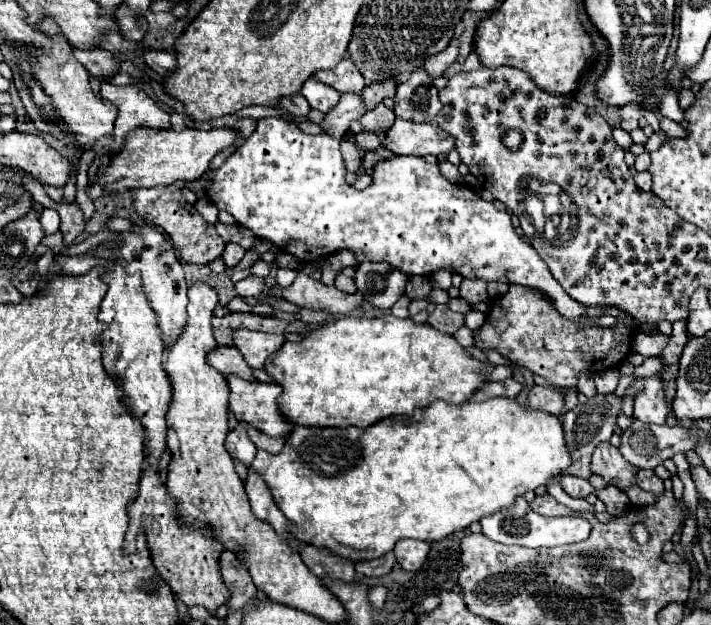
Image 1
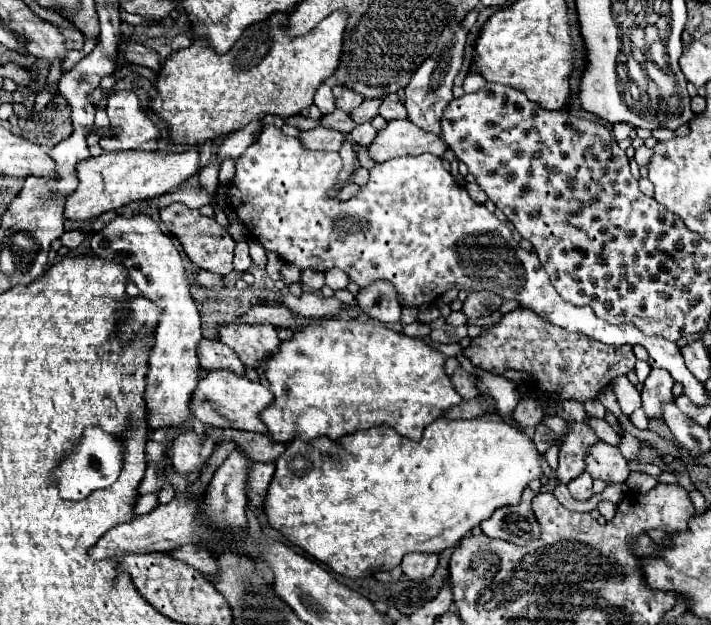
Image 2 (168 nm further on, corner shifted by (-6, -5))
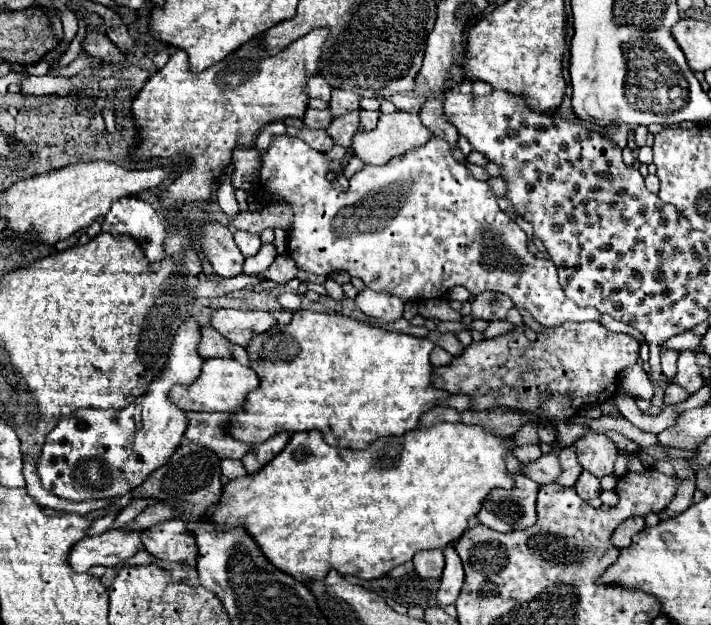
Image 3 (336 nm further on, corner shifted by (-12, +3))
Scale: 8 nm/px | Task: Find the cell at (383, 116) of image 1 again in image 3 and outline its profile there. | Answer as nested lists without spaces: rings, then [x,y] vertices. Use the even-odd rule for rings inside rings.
[[[306,109],[304,113],[304,127],[310,127],[310,129],[326,129],[332,121],[330,113],[328,111],[318,111],[318,109]]]

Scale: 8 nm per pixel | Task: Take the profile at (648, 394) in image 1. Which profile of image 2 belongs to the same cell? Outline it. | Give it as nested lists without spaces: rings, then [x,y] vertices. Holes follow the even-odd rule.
[[[652,369],[642,389],[642,409],[648,419],[662,419],[662,405],[674,401],[672,395],[674,379],[670,379],[668,371]]]

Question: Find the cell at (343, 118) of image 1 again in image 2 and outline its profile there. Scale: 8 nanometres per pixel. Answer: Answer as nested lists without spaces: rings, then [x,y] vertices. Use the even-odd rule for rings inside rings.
[[[314,127],[310,131],[300,133],[300,141],[310,149],[322,149],[322,151],[338,151],[344,135],[340,131],[328,129],[328,127]]]

